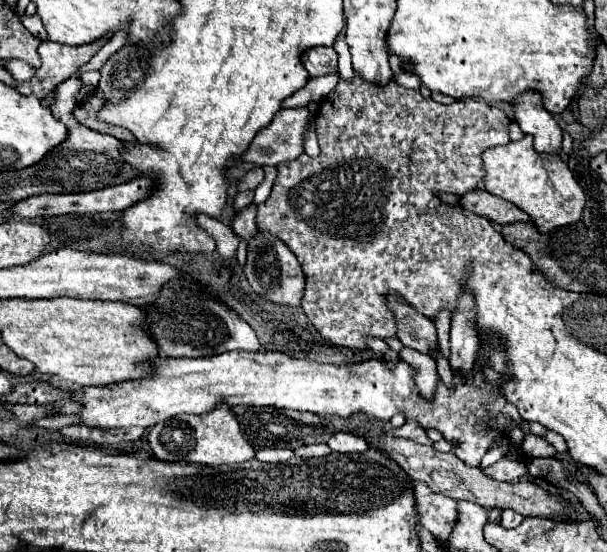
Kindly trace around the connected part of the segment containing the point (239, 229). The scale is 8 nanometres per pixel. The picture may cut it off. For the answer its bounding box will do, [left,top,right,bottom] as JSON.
[232,205,256,241]

